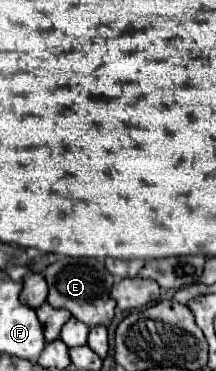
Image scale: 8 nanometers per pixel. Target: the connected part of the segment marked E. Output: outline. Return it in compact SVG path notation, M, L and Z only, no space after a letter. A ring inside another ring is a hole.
M60 257L56 263L48 265L44 271L44 279L48 283L48 303L56 309L68 309L78 321L88 327L94 325L110 325L114 319L116 303L110 299L110 289L114 277L106 271L100 259L74 259Z

